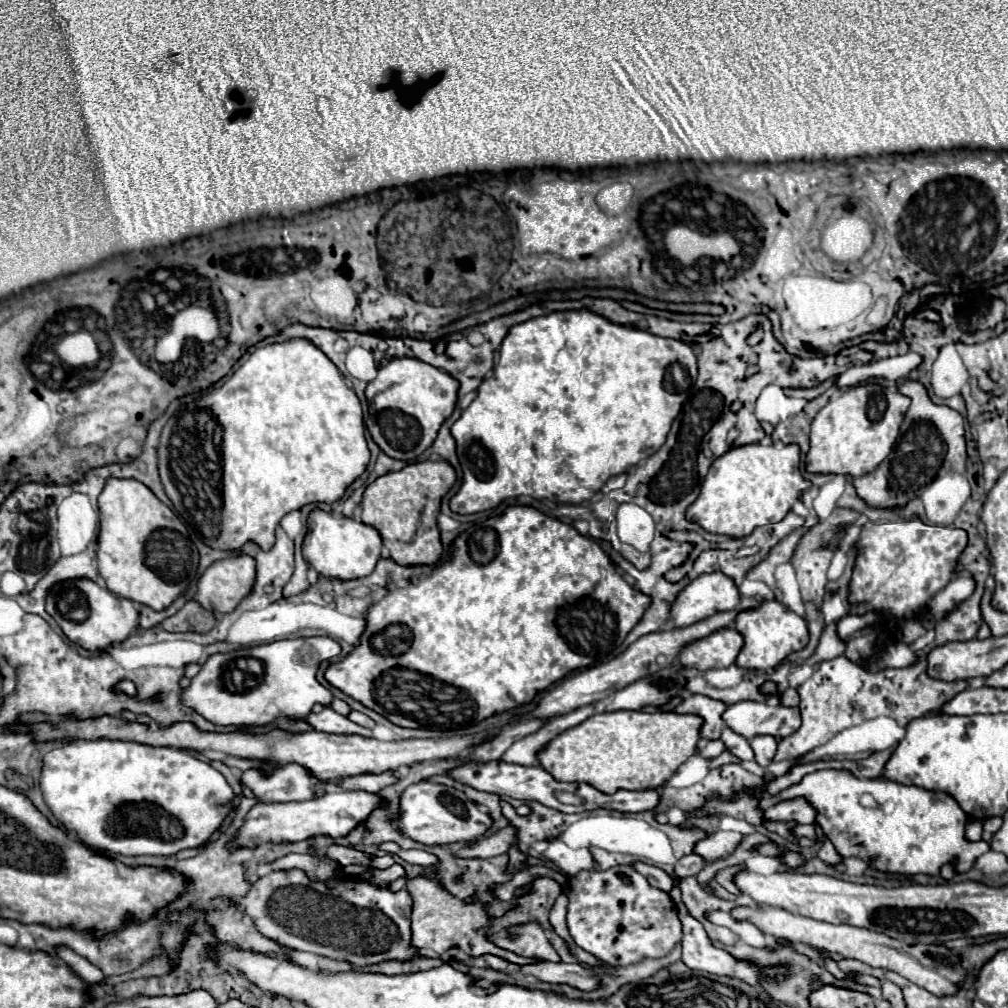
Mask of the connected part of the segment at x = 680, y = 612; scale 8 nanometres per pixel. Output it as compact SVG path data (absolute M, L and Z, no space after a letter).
M705 573L677 593L669 617L675 627L683 627L711 617L711 613L731 611L737 605L739 591L735 583L723 573Z

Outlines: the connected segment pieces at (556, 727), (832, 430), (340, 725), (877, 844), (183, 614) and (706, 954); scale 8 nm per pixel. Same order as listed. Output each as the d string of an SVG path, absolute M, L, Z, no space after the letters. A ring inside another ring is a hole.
M585 705L571 713L553 717L553 719L545 721L545 725L539 731L515 741L503 753L501 759L507 763L515 763L515 765L535 765L535 749L539 749L539 745L547 745L547 741L551 741L551 737L555 737L555 733L563 733L563 729L583 723L593 713L595 713L595 705Z
M865 383L841 391L823 409L817 411L811 423L811 449L807 453L807 471L811 473L843 473L859 477L879 465L899 435L903 413L907 411L909 397L893 387L879 383Z
M325 707L319 713L309 713L305 721L315 729L315 731L325 731L325 733L359 733L363 737L371 737L371 729L365 729L347 717L335 713L331 707Z
M829 769L807 775L801 783L785 789L779 795L763 797L761 809L769 809L775 805L775 801L783 801L783 797L807 797L807 801L811 801L811 805L817 809L817 823L831 839L835 849L845 859L859 857L867 861L867 857L875 857L875 865L871 867L879 871L937 875L942 867L940 876L949 882L955 873L955 867L949 861L955 861L957 871L965 873L971 869L975 859L985 853L983 841L979 841L982 839L982 823L977 820L967 823L967 815L945 793L929 793L925 789L913 785L907 787L889 779L859 779L851 771ZM867 795L875 801L875 807L861 803L861 799ZM921 831L925 831L927 843L921 839ZM967 840L979 843L969 843ZM921 847L925 847L925 855L945 855L945 859L925 859L925 855L921 855ZM859 849L863 849L867 857L863 857Z
M187 601L173 617L167 617L161 623L163 629L175 631L175 633L185 633L185 631L197 631L197 633L207 633L215 627L215 615L213 611L203 609L197 601Z
M679 903L677 907L679 919L683 923L683 939L681 939L681 961L695 971L707 971L713 975L727 975L727 977L737 977L749 985L757 985L759 983L759 971L745 963L731 963L731 955L723 949L717 949L711 945L711 939L707 937L703 925L693 919L685 905Z

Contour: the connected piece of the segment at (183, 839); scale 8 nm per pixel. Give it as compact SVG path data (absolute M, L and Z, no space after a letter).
M69 741L43 757L39 787L55 819L75 831L93 849L121 855L173 855L183 849L199 847L221 827L231 813L233 791L225 777L209 763L199 761L187 751L173 747L151 747L135 741Z

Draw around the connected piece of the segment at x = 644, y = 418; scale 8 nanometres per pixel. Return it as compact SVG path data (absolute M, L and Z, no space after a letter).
M589 309L555 311L549 315L535 317L525 323L513 325L499 347L499 361L493 369L493 377L483 379L483 383L477 389L477 397L471 401L471 405L461 413L461 417L451 427L451 435L457 443L457 455L459 455L459 463L463 471L461 487L449 501L451 511L461 513L461 515L487 511L487 509L497 507L503 499L519 497L519 495L529 495L533 499L553 499L553 501L559 499L559 503L589 501L595 493L601 491L603 481L607 481L607 477L613 477L615 473L625 473L639 461L647 459L651 453L659 451L659 447L665 443L665 437L671 429L673 419L681 411L681 405L687 397L687 389L693 385L695 379L697 379L697 357L687 343L669 339L669 337L651 335L635 327L613 323L607 317L593 313Z

